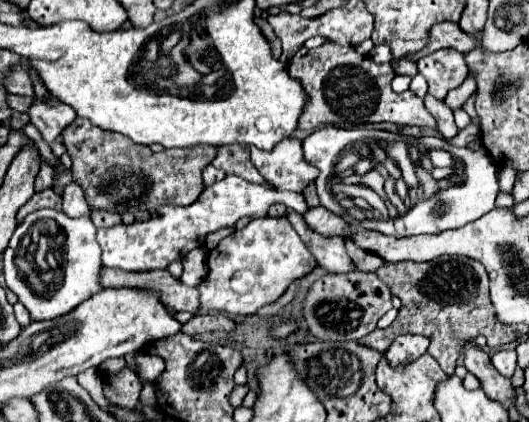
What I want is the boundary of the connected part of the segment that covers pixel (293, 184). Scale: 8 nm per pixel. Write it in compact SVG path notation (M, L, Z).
M285 138L268 152L250 146L250 158L258 172L272 182L276 190L302 192L318 176L318 170L304 162L298 138Z

